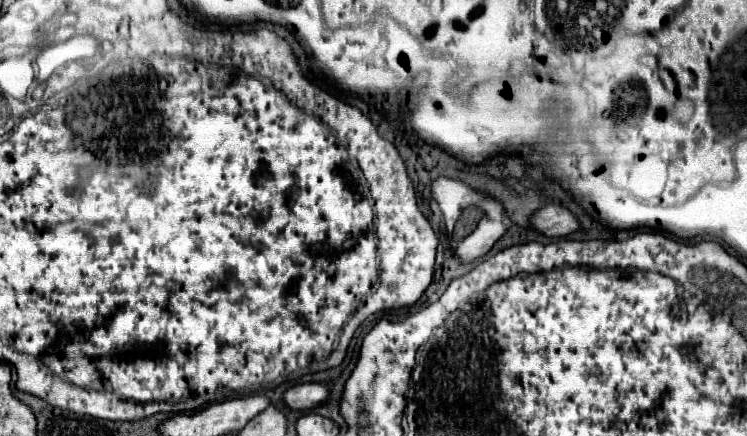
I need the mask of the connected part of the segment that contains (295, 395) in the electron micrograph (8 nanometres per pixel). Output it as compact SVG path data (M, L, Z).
M320 382L298 384L284 394L284 402L296 410L312 410L328 398L330 398L330 388L328 384L320 384Z

